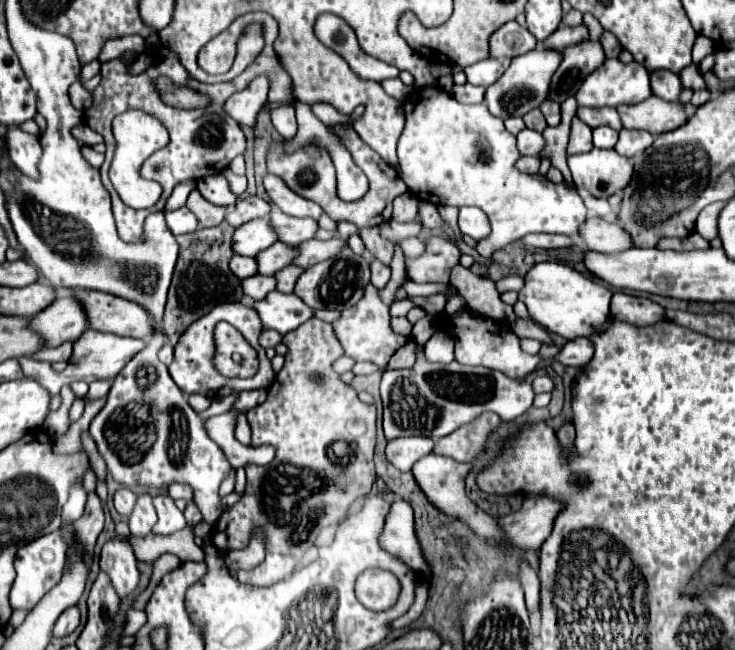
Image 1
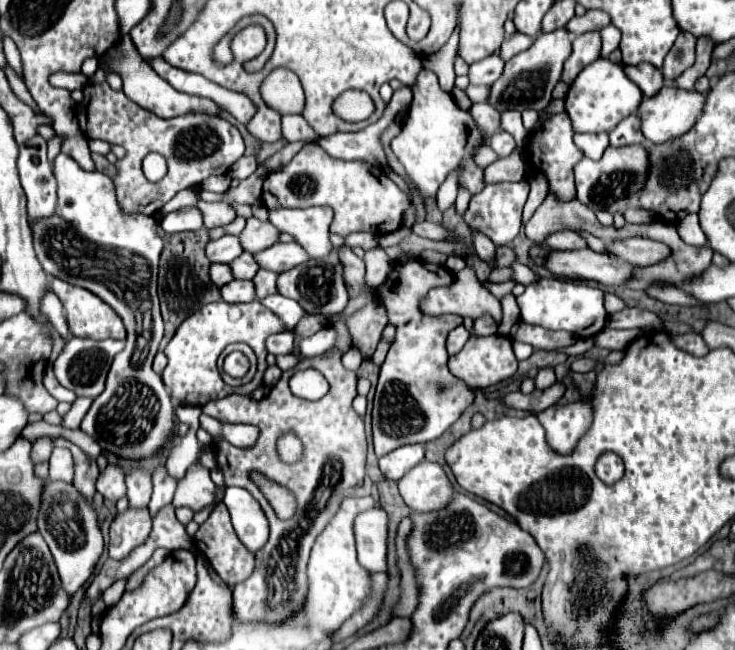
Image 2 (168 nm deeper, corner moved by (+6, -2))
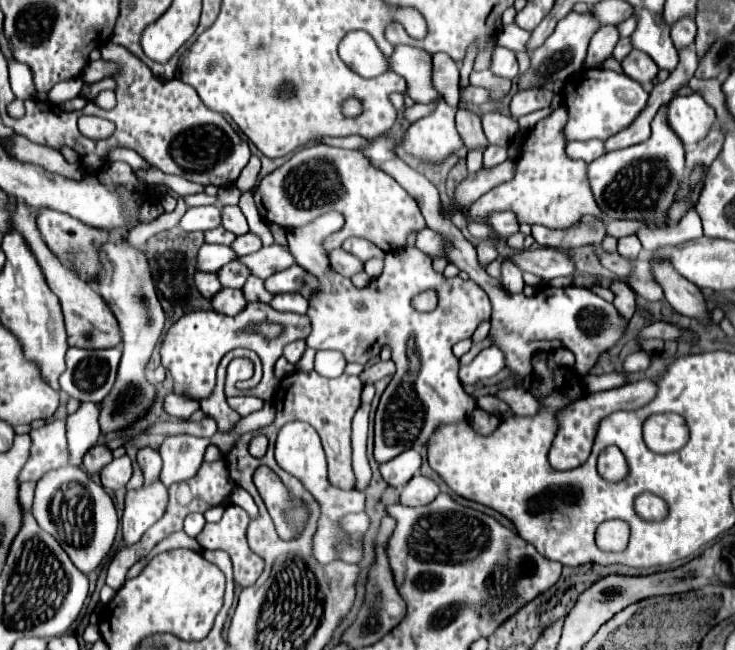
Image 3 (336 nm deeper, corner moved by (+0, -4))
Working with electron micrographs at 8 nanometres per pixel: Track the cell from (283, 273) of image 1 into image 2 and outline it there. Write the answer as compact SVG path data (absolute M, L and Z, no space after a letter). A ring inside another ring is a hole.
M259 270L257 276L253 278L255 288L257 288L257 298L265 298L269 294L277 294L277 272L271 270Z

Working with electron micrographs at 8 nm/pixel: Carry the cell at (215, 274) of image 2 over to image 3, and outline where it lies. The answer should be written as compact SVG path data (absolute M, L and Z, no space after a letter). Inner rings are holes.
M197 272L195 274L195 286L199 288L199 294L203 298L213 298L221 290L217 274L207 274L207 272Z

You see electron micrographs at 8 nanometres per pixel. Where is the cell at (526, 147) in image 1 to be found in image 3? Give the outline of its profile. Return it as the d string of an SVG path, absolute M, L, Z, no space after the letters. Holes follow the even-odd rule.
M487 146L487 150L483 152L483 168L499 166L503 160L507 160L507 148L501 148L501 146Z

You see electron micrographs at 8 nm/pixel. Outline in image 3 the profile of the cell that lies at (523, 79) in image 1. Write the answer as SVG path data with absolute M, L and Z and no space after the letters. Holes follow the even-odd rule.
M571 10L563 20L557 22L555 32L545 40L543 46L539 46L533 54L531 54L531 68L529 72L521 74L519 80L519 88L539 88L539 86L547 86L553 80L567 80L571 74L581 70L581 64L585 60L587 54L587 46L591 36L599 30L599 20L595 20L595 16L591 16L591 10L587 12L575 12Z

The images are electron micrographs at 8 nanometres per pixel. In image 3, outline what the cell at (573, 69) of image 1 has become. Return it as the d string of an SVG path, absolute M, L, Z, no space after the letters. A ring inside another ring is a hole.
M601 26L595 32L595 36L591 38L585 64L591 68L591 66L603 62L607 56L611 56L611 52L613 52L613 48L615 48L617 42L619 42L619 30L617 30L617 26Z

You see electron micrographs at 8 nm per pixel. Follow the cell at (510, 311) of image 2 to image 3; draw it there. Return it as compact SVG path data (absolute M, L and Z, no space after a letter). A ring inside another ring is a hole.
M503 262L503 266L501 266L501 284L509 292L523 292L525 282L523 282L521 270L517 266L513 266L511 262Z

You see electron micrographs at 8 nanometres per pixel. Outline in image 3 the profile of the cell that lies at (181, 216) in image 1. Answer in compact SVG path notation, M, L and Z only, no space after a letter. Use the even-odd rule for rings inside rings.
M199 206L199 208L189 208L185 216L181 218L179 226L183 230L211 230L221 226L221 208L219 206Z

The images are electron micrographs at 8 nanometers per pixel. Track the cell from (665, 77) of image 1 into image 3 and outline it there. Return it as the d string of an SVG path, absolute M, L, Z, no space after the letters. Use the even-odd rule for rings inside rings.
M631 50L623 60L621 60L621 66L623 66L623 72L627 76L631 76L633 80L639 80L643 86L649 88L651 80L657 76L659 68L657 64L645 54L645 52L635 52Z

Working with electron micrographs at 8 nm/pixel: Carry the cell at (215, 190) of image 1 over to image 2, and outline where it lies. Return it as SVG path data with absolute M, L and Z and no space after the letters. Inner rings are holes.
M221 174L221 176L207 178L199 188L201 190L209 190L209 192L217 192L217 194L223 194L225 190L229 190L229 184L231 184L231 176L229 174Z

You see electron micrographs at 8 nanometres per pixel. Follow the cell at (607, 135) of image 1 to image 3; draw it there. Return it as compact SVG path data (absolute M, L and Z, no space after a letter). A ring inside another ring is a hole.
M585 140L585 142L567 144L567 156L571 156L571 160L583 160L589 164L603 154L605 154L605 144L601 140Z

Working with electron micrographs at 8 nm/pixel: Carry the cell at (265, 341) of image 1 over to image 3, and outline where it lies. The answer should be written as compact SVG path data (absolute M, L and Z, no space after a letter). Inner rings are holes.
M297 340L297 342L291 342L291 344L287 344L287 346L285 346L283 356L285 356L289 362L297 364L297 362L301 360L301 356L305 354L305 350L307 350L307 344L305 344L303 340Z

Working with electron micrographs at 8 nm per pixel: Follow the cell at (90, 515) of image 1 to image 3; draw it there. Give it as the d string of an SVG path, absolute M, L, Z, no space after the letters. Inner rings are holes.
M97 444L93 448L87 450L87 456L83 458L83 464L85 464L85 472L87 474L97 474L101 472L101 468L105 464L109 464L113 460L113 454L111 450L105 446L105 444Z

